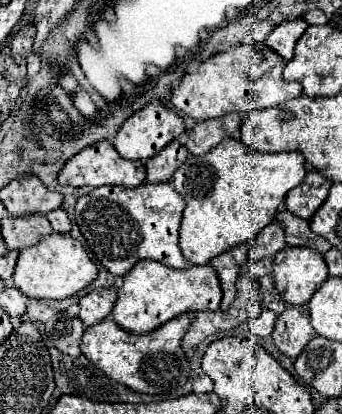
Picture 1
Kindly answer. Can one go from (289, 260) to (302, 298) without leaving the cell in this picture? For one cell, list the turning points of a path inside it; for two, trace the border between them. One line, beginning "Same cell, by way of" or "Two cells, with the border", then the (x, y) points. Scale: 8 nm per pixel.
Same cell, by way of (293, 283), (296, 295)

